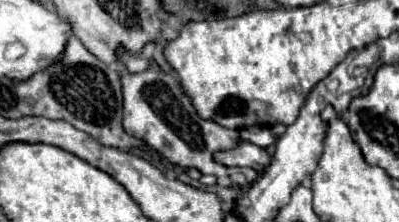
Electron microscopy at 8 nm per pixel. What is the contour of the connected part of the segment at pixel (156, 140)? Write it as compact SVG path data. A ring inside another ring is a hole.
M153 59L143 73L131 75L125 65L123 69L125 71L121 75L121 83L123 83L123 127L125 131L145 141L147 145L151 145L169 163L175 163L181 167L195 167L203 175L215 175L221 187L239 189L239 187L245 187L245 181L249 187L249 183L257 179L257 171L253 169L225 167L213 161L215 151L227 151L239 145L239 131L225 129L217 123L209 123L201 119L191 99L181 91L181 85L177 83L177 77L171 71L167 73ZM239 175L245 177L245 181L241 181Z

